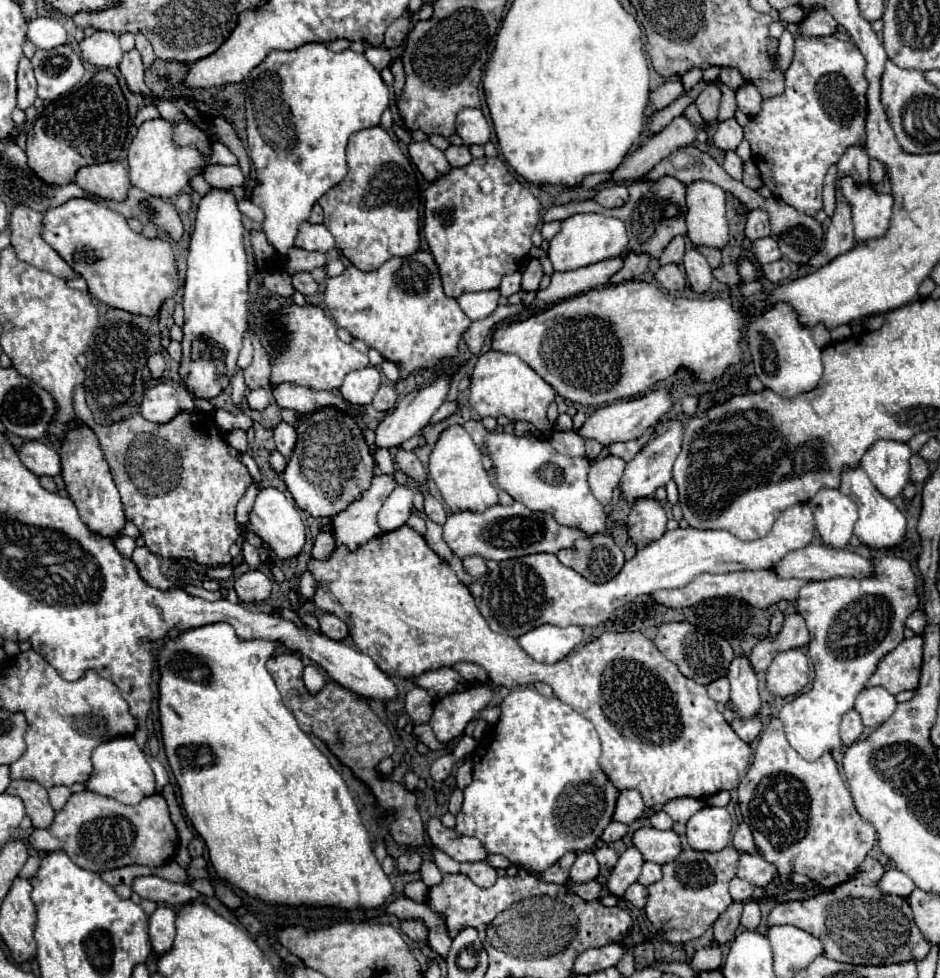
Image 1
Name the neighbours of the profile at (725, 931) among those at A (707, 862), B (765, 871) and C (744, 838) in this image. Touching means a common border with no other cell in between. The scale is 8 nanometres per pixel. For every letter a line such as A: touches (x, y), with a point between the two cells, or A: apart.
A: touches (722, 913)
B: apart
C: apart

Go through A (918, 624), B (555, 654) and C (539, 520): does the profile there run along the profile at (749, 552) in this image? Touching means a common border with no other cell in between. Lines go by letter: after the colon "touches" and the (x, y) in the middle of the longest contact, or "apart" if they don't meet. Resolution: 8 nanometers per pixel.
A: apart
B: touches (553, 625)
C: touches (528, 555)

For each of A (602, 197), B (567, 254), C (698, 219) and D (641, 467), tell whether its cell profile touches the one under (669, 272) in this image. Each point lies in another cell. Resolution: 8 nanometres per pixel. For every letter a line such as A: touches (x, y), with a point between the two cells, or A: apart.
A: apart
B: apart
C: apart
D: apart

